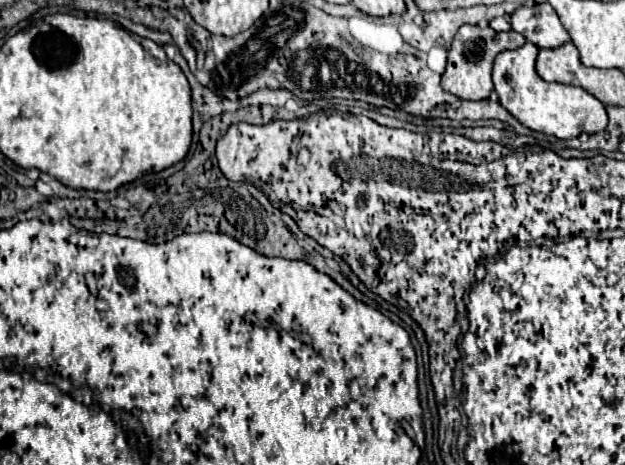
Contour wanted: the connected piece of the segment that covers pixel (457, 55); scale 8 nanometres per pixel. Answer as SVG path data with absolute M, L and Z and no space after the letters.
M463 25L449 49L447 57L447 69L441 77L441 87L449 93L453 93L459 99L467 101L479 101L479 99L489 99L493 91L493 81L491 81L491 71L493 71L493 61L495 57L505 51L505 49L517 49L523 47L527 39L517 33L517 31L507 31L507 33L497 33L491 27L477 27L477 25Z

